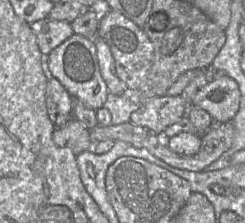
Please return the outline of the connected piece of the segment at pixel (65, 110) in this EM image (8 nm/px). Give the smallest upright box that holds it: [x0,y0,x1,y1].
[46,77,73,128]

